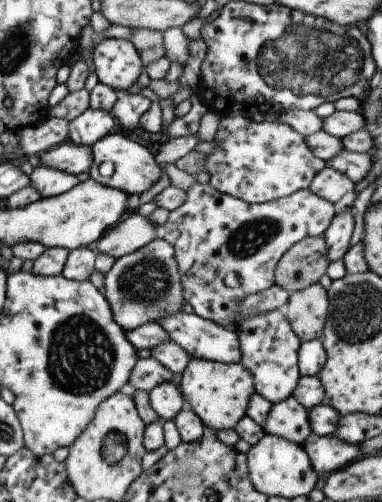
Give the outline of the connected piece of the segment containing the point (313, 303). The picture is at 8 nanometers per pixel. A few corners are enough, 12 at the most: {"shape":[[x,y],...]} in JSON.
{"shape":[[318,282],[290,293],[284,318],[299,343],[321,339],[328,314]]}

